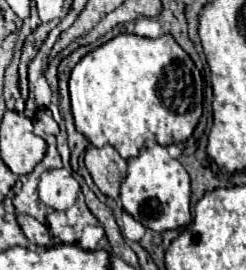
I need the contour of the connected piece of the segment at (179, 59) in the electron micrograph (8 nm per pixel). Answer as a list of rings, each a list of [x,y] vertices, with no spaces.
[[[120,34],[110,42],[86,54],[70,74],[70,100],[76,130],[82,132],[92,146],[114,146],[122,158],[138,156],[146,138],[154,138],[162,146],[186,142],[202,116],[202,82],[196,78],[192,58],[166,34],[160,38],[138,38],[136,34]]]

